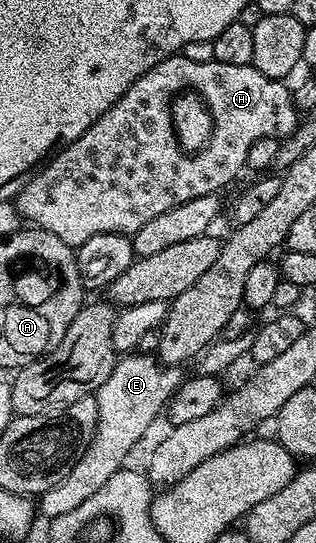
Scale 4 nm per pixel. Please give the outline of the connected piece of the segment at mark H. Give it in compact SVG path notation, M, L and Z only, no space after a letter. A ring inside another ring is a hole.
M181 55L164 59L156 67L152 67L147 73L140 75L140 79L136 79L136 83L132 83L132 87L128 87L128 91L124 96L111 109L104 111L104 115L100 115L100 119L96 119L96 123L92 123L92 127L88 127L88 131L84 131L84 135L80 135L80 139L76 139L70 145L61 146L25 182L27 185L19 191L18 197L16 196L18 211L31 226L47 229L49 233L56 235L56 239L64 239L64 243L68 243L72 247L82 245L88 239L92 239L92 235L104 235L105 233L132 235L136 231L140 231L140 227L144 227L144 223L156 219L156 215L164 215L164 211L172 211L172 207L180 207L180 203L188 203L188 199L200 199L200 195L222 191L222 188L238 172L243 172L246 169L248 147L252 147L252 143L256 143L265 137L281 139L289 136L299 123L300 111L294 106L294 95L291 86L289 84L286 86L286 84L285 80L270 80L268 75L264 75L253 65L233 65L232 63L220 63L215 60L208 63L192 63L192 59ZM178 137L182 141L194 141L197 137L202 141L206 141L210 137L210 142L203 149L196 150L195 153L185 153L182 150L181 143L178 142Z

